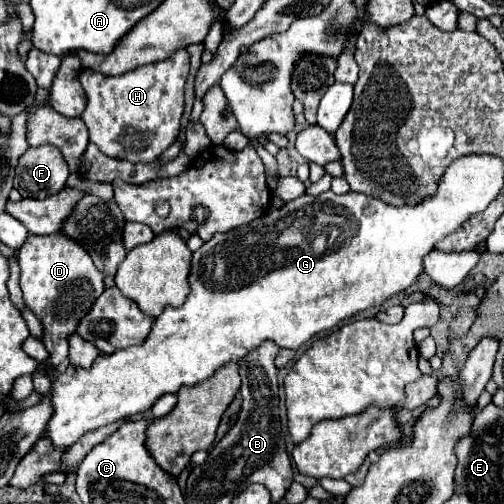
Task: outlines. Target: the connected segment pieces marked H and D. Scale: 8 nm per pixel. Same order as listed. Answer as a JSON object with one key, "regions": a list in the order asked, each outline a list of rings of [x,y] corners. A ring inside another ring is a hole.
{"regions":[[[[185,49],[175,51],[165,61],[137,67],[119,77],[107,77],[103,73],[83,69],[79,73],[79,81],[87,97],[87,107],[79,117],[89,129],[89,139],[107,157],[129,157],[131,163],[157,161],[179,135],[187,77],[189,55]]],[[[29,235],[17,253],[21,267],[21,291],[25,307],[43,323],[43,343],[51,353],[49,363],[55,367],[67,357],[67,339],[95,299],[105,291],[103,273],[97,271],[89,253],[71,237]]]]}

